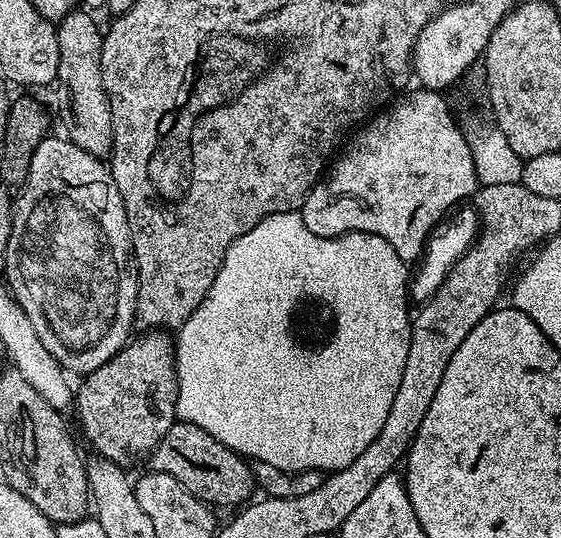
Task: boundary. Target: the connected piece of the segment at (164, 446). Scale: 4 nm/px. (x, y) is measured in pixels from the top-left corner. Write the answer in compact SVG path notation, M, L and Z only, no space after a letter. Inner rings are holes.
M175 421L170 427L170 433L158 443L157 454L157 469L161 473L172 476L203 503L215 502L218 506L238 508L249 503L252 498L250 493L256 490L256 479L251 463L241 454L236 454L224 444L220 444L216 436L204 432L204 428L191 422ZM173 458L174 462L170 462Z

